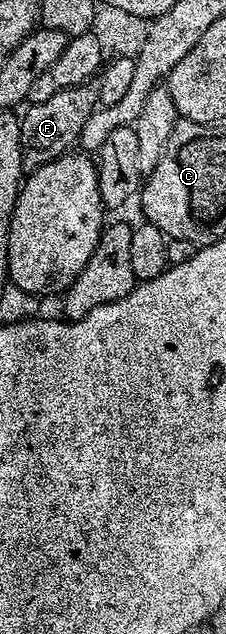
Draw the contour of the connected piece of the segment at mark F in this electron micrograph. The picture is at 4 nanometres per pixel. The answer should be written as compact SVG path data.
M94 81L81 83L67 91L56 93L48 101L30 103L21 112L18 124L22 142L23 168L27 172L35 171L38 167L48 165L61 155L67 154L73 148L70 146L73 143L75 146L79 142L84 129L84 121L88 121L88 117L98 106L98 84Z

